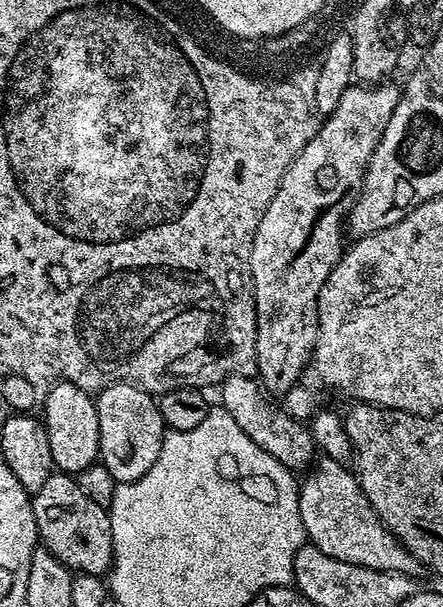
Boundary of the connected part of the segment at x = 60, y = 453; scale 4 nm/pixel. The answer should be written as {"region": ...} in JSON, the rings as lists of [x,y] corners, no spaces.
{"region":[[[66,380],[56,381],[47,393],[47,401],[41,407],[41,421],[47,427],[49,452],[53,452],[56,471],[78,476],[85,468],[96,465],[99,457],[99,421],[95,403],[96,399],[88,391]]]}

